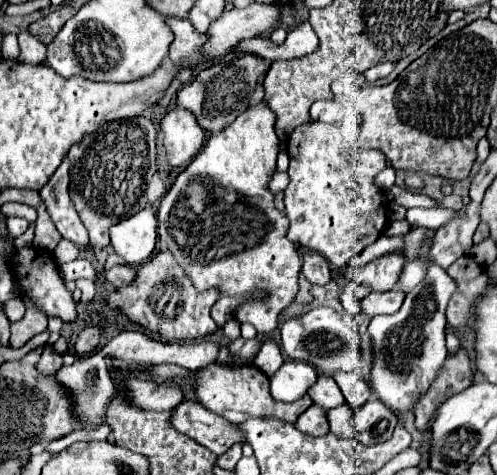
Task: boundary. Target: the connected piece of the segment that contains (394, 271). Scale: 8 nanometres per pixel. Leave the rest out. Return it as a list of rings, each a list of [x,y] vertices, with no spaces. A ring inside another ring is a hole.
[[[386,254],[382,258],[376,258],[370,264],[366,264],[358,272],[356,280],[360,284],[370,286],[376,292],[378,290],[386,292],[386,290],[392,290],[394,284],[398,282],[404,264],[406,264],[406,258],[402,254]]]

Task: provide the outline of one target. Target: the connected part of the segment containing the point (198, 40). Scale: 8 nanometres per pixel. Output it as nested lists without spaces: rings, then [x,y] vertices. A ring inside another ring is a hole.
[[[166,18],[174,32],[174,42],[170,44],[170,60],[174,64],[184,64],[188,68],[202,64],[202,48],[206,44],[206,34],[196,32],[196,28],[186,18]]]

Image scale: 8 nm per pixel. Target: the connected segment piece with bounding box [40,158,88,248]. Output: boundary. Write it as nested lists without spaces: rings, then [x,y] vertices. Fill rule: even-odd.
[[[68,158],[62,160],[62,164],[56,168],[56,172],[50,176],[46,186],[40,190],[40,198],[56,224],[58,232],[78,244],[80,248],[88,246],[88,232],[80,222],[78,212],[74,210],[74,204],[68,196],[68,170],[70,162]]]

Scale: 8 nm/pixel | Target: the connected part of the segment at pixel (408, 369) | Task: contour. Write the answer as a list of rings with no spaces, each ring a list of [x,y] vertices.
[[[430,266],[428,276],[406,294],[402,308],[392,316],[374,316],[368,324],[372,340],[370,388],[396,414],[414,410],[418,396],[430,388],[446,360],[446,306],[458,284],[440,266]]]

